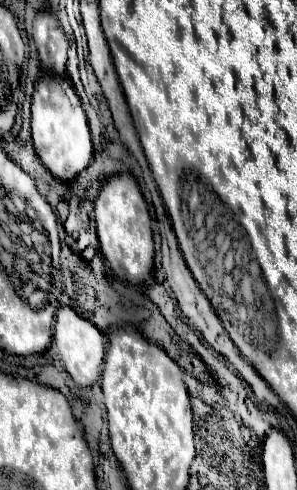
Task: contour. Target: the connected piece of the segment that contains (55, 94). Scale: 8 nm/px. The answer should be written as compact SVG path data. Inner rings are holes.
M46 75L36 83L36 91L32 97L32 139L34 149L44 163L44 167L60 181L70 181L78 177L88 163L92 161L94 149L88 129L88 119L82 109L82 103L72 87L72 83L64 77Z

